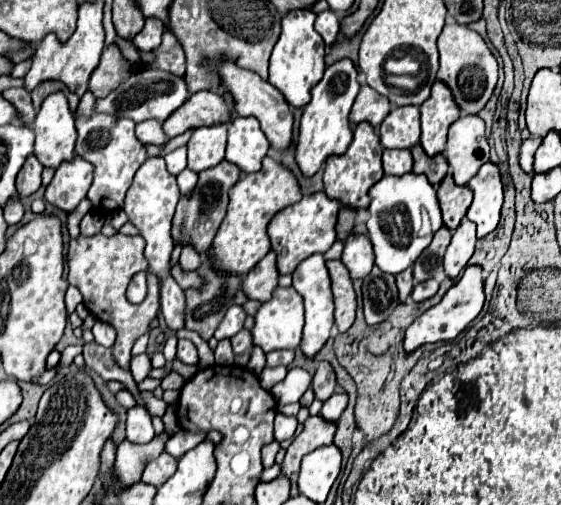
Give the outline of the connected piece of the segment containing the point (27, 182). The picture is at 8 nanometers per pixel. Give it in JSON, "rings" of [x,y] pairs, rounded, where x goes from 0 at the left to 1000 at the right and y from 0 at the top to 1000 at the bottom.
{"rings":[[[53,307],[50,319],[43,323],[43,331],[36,335],[32,350],[29,350],[29,374],[32,374],[36,390],[53,390],[57,382],[68,378],[75,335],[78,331],[71,327],[71,319],[61,307]]]}

